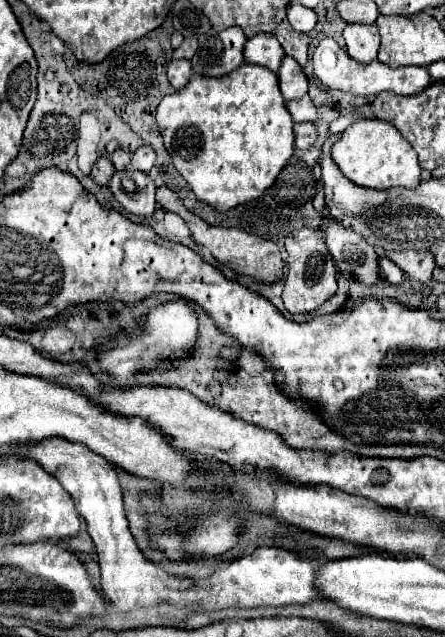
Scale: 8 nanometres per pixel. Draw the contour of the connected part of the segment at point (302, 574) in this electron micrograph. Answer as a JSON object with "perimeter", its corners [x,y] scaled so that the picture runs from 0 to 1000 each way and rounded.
{"perimeter":[[[110,686],[106,692],[88,692],[79,699],[65,699],[65,702],[52,705],[47,714],[83,724],[164,780],[169,796],[173,796],[178,808],[196,818],[200,840],[204,840],[204,846],[218,859],[218,874],[222,874],[222,890],[227,890],[227,928],[245,940],[249,953],[263,962],[285,962],[285,959],[308,956],[308,953],[344,953],[344,950],[357,950],[357,947],[389,947],[389,950],[402,950],[402,953],[452,950],[465,959],[492,959],[492,956],[510,956],[510,953],[542,953],[542,956],[600,953],[600,950],[627,953],[627,950],[649,950],[649,947],[694,947],[694,943],[721,940],[721,934],[712,931],[712,925],[703,918],[703,906],[712,900],[712,884],[676,878],[667,868],[640,865],[631,859],[578,859],[564,871],[546,871],[546,874],[528,878],[519,887],[483,896],[465,909],[438,912],[438,909],[407,909],[407,906],[380,903],[362,890],[353,890],[348,884],[330,881],[321,874],[321,868],[308,862],[308,852],[303,852],[303,846],[290,834],[290,821],[285,821],[285,812],[281,812],[267,752],[263,752],[258,733],[245,724],[236,724],[227,714],[209,711],[200,702],[191,702],[182,695],[160,695],[142,686]]]}

